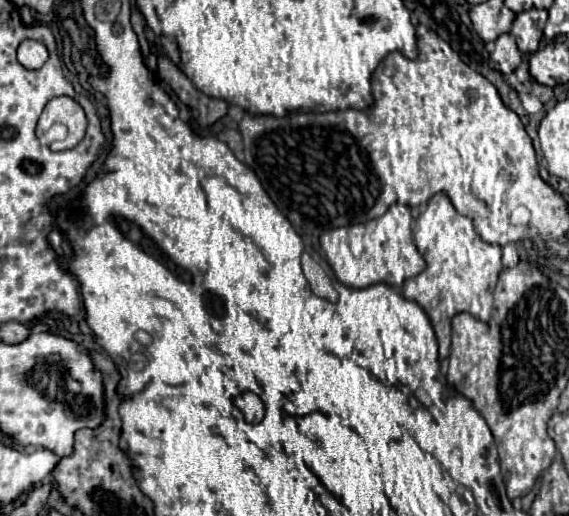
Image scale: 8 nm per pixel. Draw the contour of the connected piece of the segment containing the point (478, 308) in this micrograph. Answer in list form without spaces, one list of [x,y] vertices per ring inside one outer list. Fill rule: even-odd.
[[[444,194],[432,196],[426,210],[418,216],[414,226],[414,240],[418,252],[426,260],[426,270],[404,282],[404,298],[416,302],[430,318],[432,328],[438,338],[440,360],[446,360],[450,354],[450,322],[456,314],[468,312],[482,322],[490,322],[494,288],[498,274],[518,264],[520,248],[532,248],[528,240],[520,244],[508,244],[504,248],[486,244],[474,230],[472,220],[458,214],[450,200]],[[502,256],[502,264],[500,264]]]

